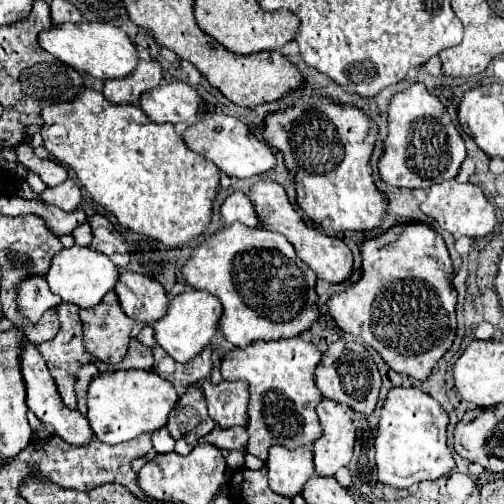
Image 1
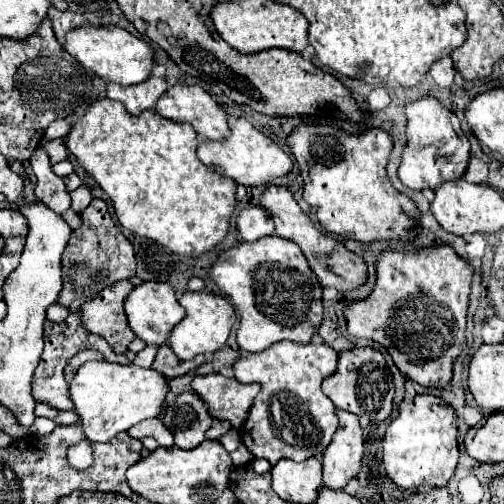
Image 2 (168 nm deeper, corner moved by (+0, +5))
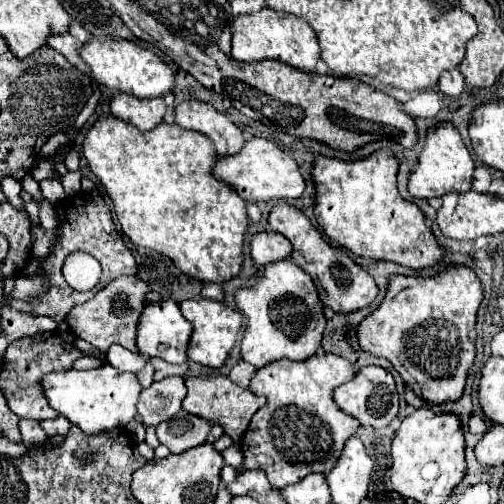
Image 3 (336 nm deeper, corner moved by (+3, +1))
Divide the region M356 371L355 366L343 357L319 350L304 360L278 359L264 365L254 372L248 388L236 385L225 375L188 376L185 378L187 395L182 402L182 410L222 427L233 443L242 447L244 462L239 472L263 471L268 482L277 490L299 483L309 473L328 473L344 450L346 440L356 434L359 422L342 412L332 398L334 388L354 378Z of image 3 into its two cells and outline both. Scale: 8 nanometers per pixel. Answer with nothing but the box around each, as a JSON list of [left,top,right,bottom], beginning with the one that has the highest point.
[[239,350,359,490],[182,374,266,444]]

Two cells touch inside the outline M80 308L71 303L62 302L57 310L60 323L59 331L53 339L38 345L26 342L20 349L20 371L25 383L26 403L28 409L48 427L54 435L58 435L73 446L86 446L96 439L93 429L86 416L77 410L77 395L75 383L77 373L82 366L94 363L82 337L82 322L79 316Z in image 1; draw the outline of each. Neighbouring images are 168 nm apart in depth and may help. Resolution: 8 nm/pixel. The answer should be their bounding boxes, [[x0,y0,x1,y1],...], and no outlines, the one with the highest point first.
[[38,302,94,409],[20,342,96,446]]

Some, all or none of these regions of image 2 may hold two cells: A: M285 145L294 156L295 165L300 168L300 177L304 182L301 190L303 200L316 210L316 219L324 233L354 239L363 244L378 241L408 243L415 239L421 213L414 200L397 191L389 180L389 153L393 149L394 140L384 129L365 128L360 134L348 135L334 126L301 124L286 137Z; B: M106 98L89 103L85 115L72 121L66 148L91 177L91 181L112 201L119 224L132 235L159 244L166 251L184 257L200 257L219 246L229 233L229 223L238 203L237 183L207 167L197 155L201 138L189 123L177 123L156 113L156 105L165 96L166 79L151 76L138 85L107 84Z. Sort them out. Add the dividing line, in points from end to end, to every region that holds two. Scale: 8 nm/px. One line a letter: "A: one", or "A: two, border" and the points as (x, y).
A: one
B: two, border (106, 98), (117, 100), (130, 114), (137, 115), (148, 109), (154, 111)

